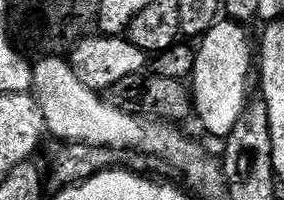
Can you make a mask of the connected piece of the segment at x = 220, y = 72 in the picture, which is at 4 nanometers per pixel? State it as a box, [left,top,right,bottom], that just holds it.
[190,18,254,139]

